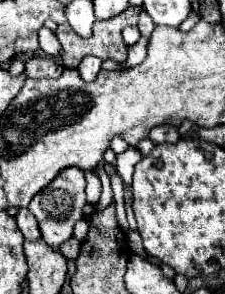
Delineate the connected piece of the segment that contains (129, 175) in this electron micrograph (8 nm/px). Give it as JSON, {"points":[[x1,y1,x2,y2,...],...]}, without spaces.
{"points":[[129,147,125,153,121,153,121,155,117,155,117,165,115,165,115,169,117,169,117,173,121,175,121,179,127,184,131,185,133,178,133,167,135,167,135,163,141,159,141,153,139,153,139,149,135,149,135,147]]}

